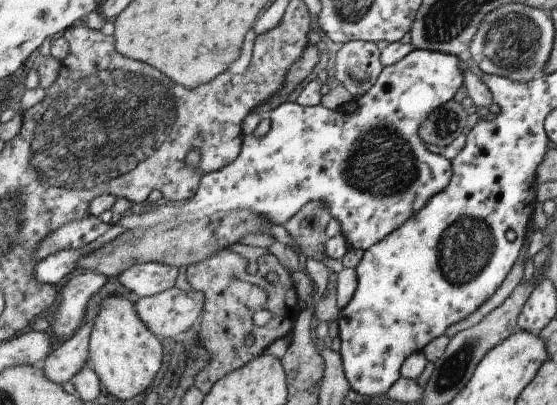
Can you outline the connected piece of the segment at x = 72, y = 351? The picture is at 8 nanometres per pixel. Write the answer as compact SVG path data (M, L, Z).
M92 322L85 323L69 339L57 348L40 364L43 374L57 384L63 384L88 364L88 336Z

